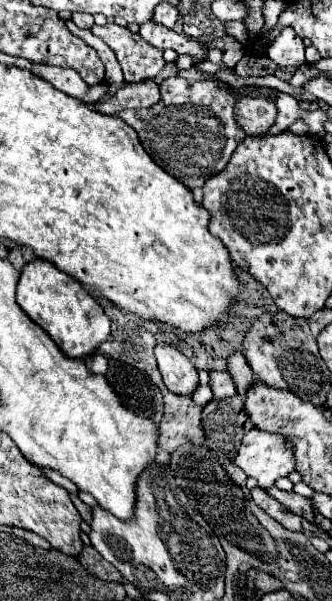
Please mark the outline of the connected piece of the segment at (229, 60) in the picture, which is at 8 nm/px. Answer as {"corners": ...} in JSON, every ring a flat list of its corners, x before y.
{"corners":[[226,35,226,37,222,37,222,39,214,39,214,41,210,41,210,43,206,43,206,47,220,47,222,51,224,51,224,65,226,67,230,67,230,69,234,69,236,67,236,63,242,59,242,43,238,43,234,37,230,37,230,35]]}

